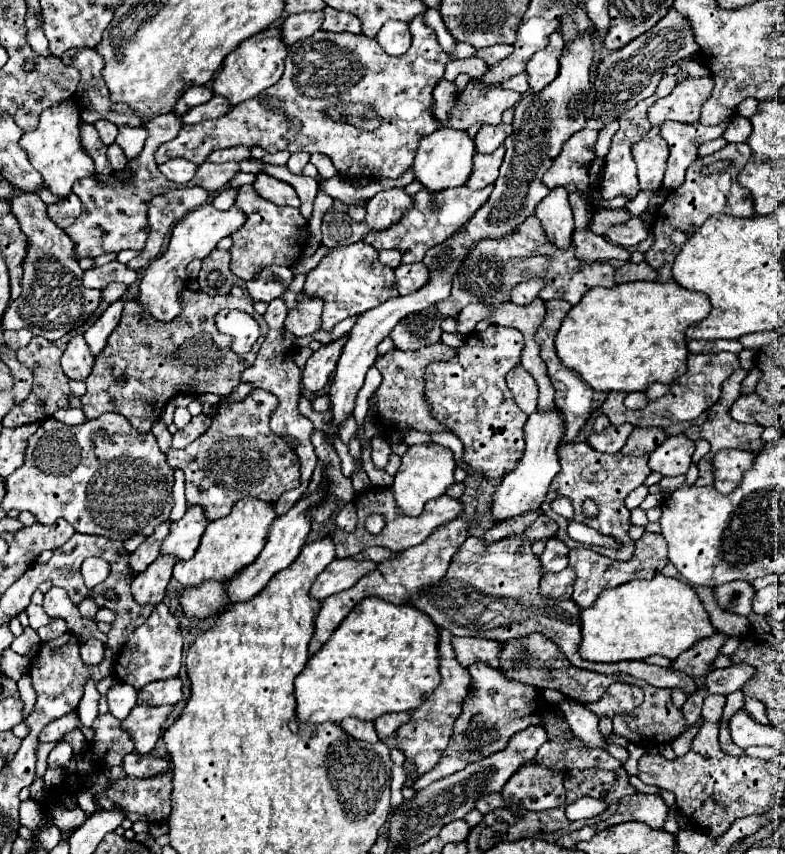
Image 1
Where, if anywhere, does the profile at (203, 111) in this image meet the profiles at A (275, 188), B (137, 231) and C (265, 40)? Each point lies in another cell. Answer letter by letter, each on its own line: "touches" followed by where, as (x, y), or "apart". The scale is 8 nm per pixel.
A: apart
B: touches (181, 119)
C: touches (224, 98)

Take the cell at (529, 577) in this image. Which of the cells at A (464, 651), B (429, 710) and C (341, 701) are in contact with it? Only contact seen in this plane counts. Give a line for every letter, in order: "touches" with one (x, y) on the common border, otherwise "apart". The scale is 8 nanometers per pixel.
A: touches (478, 637)
B: touches (447, 630)
C: touches (425, 614)

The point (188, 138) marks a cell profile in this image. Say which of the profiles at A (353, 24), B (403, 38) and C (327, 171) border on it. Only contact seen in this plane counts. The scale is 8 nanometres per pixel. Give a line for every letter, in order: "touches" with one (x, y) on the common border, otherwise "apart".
A: touches (341, 32)
B: touches (394, 55)
C: touches (329, 159)

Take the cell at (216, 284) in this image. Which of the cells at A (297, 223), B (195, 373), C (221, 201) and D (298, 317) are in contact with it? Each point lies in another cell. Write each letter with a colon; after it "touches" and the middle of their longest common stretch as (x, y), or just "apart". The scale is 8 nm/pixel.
A: touches (229, 264)
B: touches (213, 295)
C: apart
D: apart

